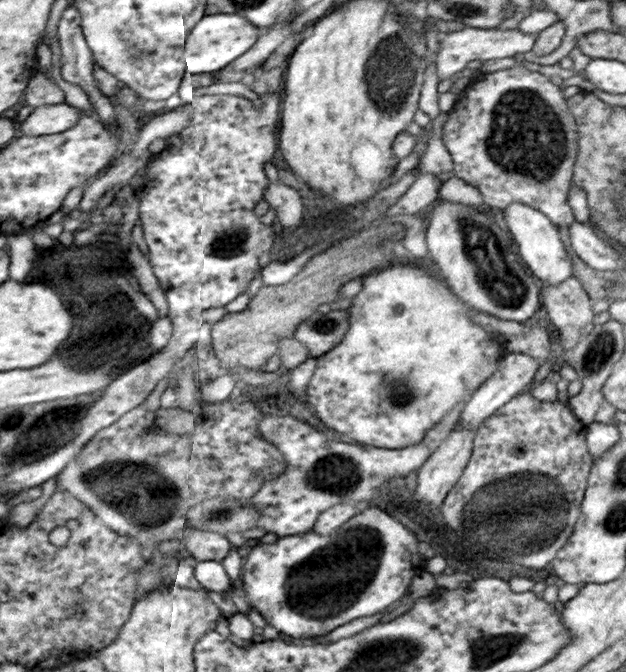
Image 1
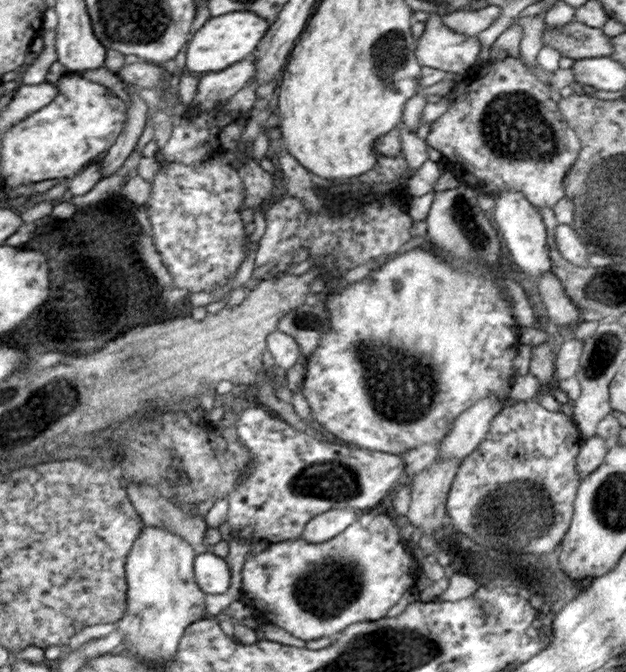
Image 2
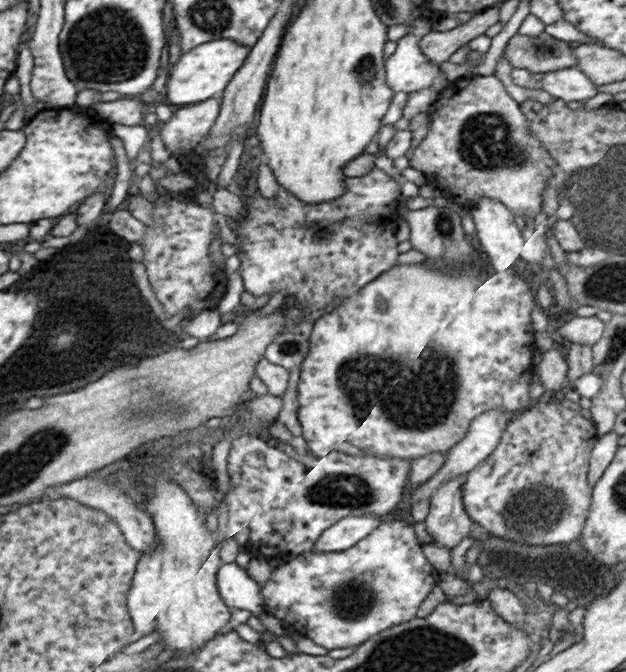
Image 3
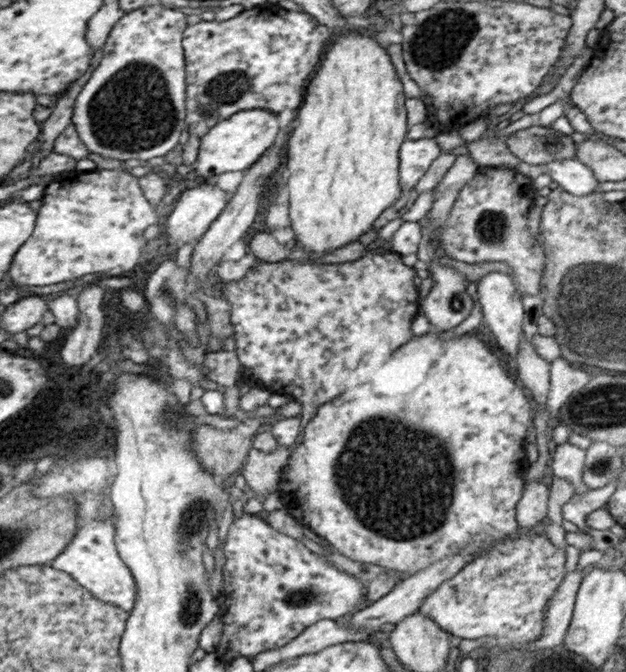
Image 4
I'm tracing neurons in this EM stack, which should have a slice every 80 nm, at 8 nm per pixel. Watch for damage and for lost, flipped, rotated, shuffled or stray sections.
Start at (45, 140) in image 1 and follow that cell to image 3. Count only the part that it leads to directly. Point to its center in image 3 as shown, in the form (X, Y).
(67, 155)

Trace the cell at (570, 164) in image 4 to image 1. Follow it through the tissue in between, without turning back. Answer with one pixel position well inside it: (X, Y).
(615, 77)

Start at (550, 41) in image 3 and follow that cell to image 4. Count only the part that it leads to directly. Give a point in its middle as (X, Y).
(538, 144)

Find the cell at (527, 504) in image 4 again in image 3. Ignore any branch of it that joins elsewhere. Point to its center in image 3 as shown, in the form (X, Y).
(553, 370)

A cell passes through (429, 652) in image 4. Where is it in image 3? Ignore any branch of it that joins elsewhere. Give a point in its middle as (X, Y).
(447, 522)

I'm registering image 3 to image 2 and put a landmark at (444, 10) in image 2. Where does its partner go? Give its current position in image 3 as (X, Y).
(416, 30)

